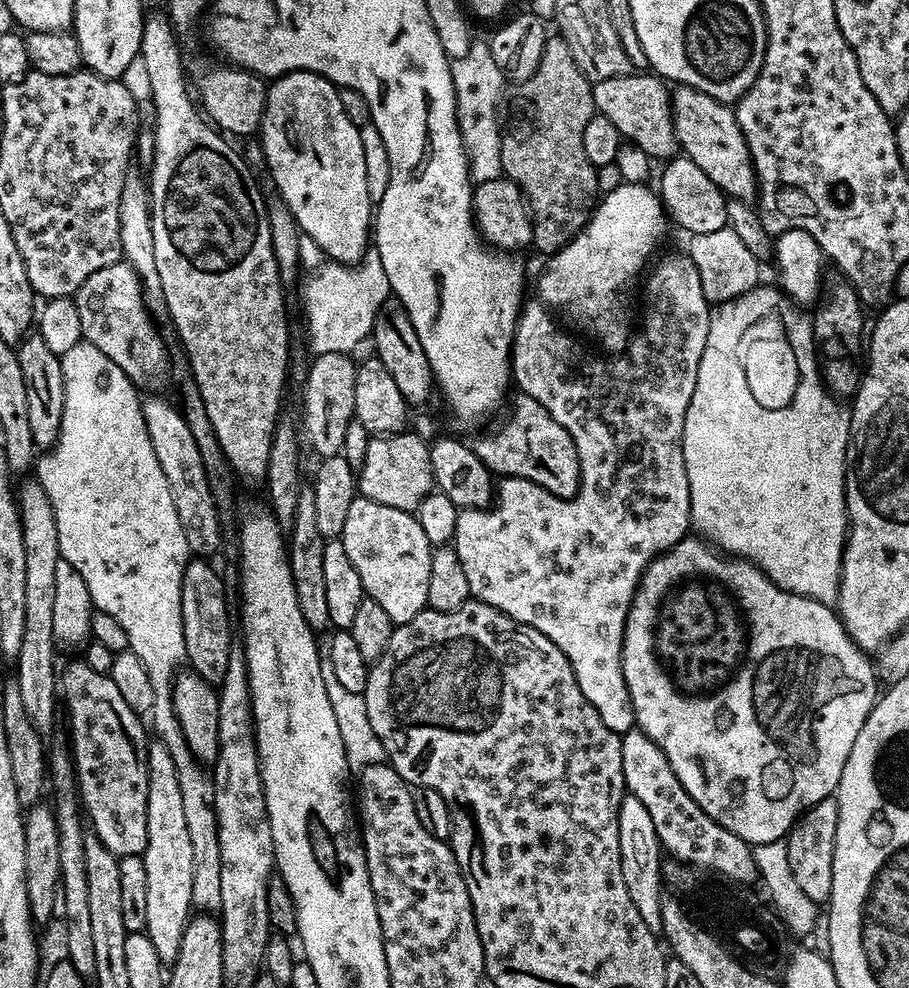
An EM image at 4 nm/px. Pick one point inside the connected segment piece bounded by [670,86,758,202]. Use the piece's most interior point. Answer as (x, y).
(706, 129)

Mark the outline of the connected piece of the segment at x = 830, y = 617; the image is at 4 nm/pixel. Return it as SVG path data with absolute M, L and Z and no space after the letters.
M703 538L692 539L678 541L673 548L661 552L648 563L628 610L620 661L626 690L634 706L636 728L645 732L660 747L662 754L666 754L674 774L678 774L678 782L682 782L690 798L694 798L714 822L753 846L783 840L805 810L835 793L846 758L850 758L854 738L858 738L858 730L862 730L878 699L878 673L873 661L848 637L844 623L829 605L799 596L797 592L787 592L749 560L721 554Z

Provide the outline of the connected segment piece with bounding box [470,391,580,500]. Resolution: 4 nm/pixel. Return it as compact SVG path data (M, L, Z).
M522 391L515 393L512 400L512 413L508 421L497 432L488 432L476 441L471 441L470 446L478 458L497 477L522 478L542 486L542 490L550 490L558 498L569 500L580 488L580 463L576 440L530 394Z

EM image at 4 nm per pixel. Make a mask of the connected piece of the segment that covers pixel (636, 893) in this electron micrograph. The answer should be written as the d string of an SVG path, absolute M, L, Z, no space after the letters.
M631 794L624 795L622 806L618 810L618 842L626 890L630 890L630 898L634 906L638 906L638 914L642 914L642 922L646 922L650 931L659 933L662 926L662 897L666 892L666 885L660 875L662 863L660 839L654 830L654 818L650 818L646 806L642 806L642 802L638 802L638 798L634 798Z

